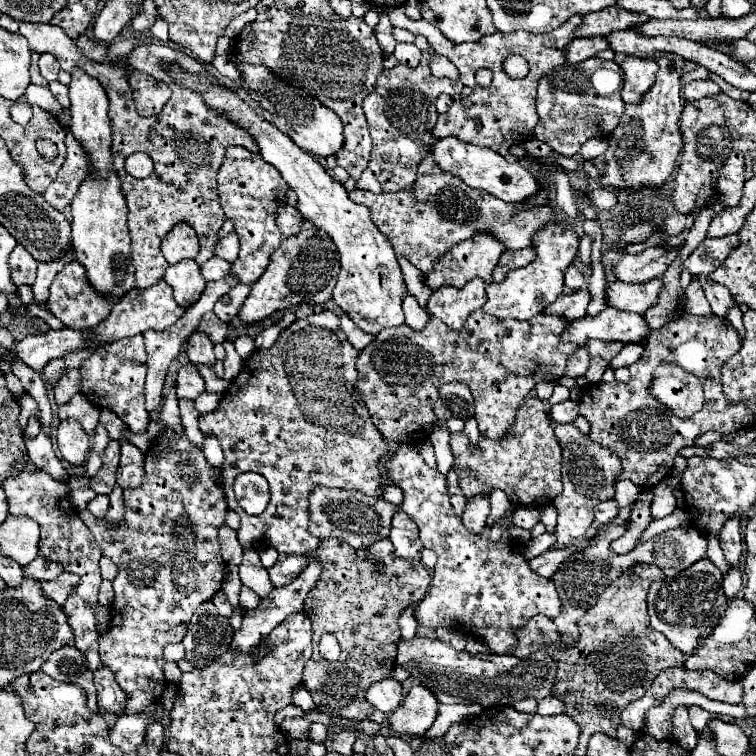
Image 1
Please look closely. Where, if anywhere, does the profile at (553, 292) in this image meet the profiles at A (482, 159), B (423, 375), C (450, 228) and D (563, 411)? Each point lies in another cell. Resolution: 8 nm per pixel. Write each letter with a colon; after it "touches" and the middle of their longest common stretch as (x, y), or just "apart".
A: apart
B: touches (510, 318)
C: touches (542, 228)
D: apart

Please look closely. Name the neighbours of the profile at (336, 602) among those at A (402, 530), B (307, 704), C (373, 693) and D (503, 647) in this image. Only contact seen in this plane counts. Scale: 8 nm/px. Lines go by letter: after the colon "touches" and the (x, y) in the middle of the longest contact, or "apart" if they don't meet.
A: touches (397, 555)
B: touches (311, 696)
C: touches (369, 687)
D: touches (426, 592)

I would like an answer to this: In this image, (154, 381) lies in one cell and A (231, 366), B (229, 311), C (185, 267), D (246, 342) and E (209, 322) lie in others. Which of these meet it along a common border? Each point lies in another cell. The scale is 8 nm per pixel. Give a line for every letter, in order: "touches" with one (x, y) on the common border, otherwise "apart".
A: apart
B: touches (223, 295)
C: touches (199, 297)
D: apart
E: touches (201, 320)

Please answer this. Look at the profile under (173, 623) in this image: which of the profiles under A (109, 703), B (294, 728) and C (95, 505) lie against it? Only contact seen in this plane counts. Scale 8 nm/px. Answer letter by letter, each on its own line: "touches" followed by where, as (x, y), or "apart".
A: touches (118, 684)
B: apart
C: touches (92, 514)

